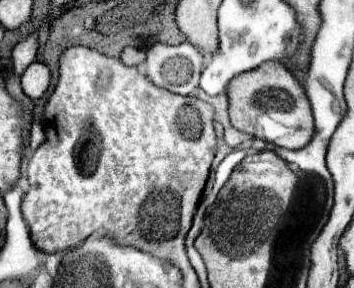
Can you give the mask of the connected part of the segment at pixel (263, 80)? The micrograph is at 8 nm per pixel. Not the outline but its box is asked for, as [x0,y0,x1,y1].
[228,60,314,150]

